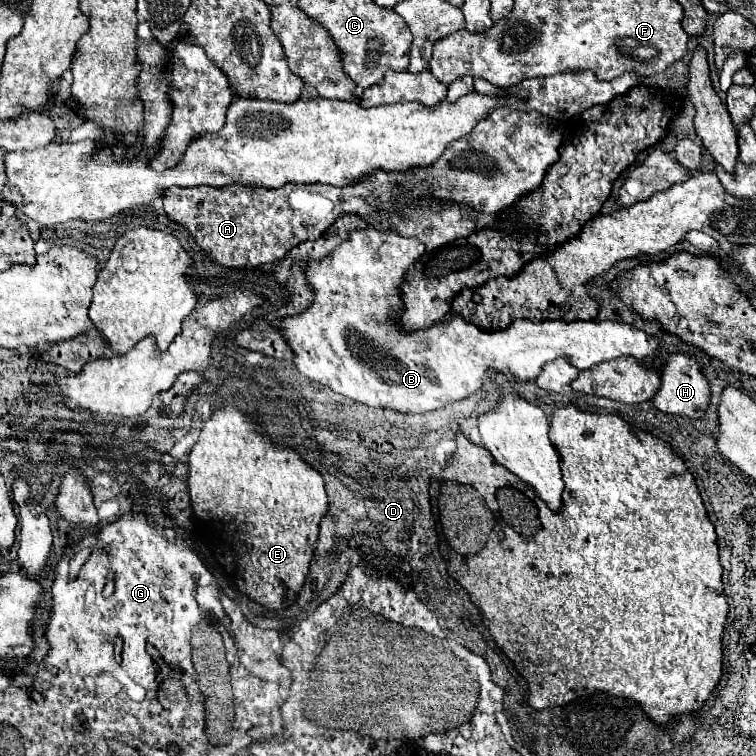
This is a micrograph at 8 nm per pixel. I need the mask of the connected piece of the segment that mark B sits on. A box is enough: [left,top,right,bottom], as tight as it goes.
[275,229,661,415]

